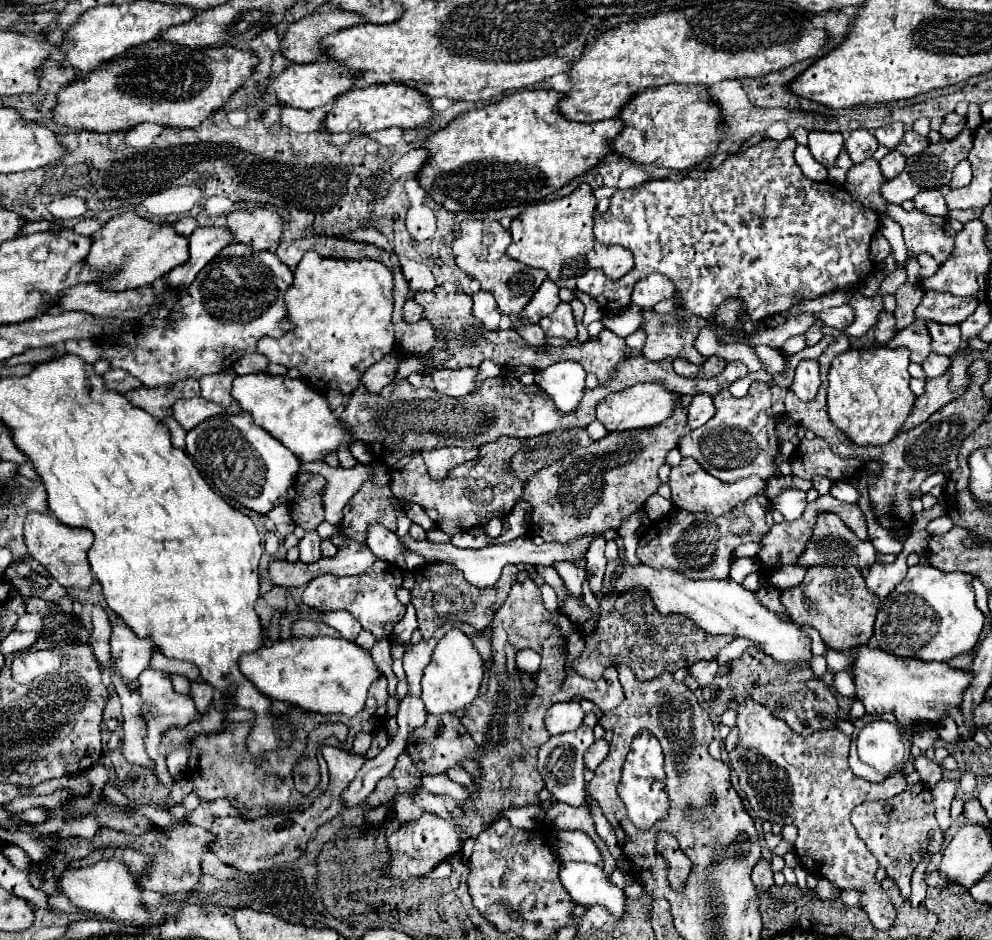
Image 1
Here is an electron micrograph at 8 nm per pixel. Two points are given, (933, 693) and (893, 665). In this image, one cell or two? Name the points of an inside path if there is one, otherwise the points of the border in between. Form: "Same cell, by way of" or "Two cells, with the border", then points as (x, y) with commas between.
Same cell, by way of (910, 687)

